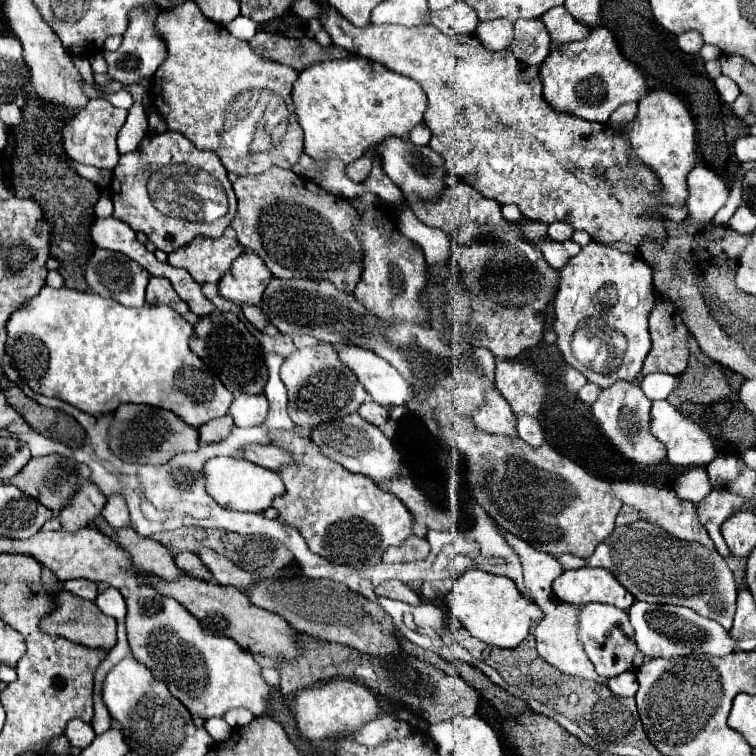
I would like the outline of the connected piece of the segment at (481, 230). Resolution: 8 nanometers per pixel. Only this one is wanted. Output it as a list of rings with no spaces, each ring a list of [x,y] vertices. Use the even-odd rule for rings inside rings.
[[[465,181],[449,185],[443,191],[443,195],[439,197],[439,201],[423,203],[423,201],[411,197],[411,199],[407,199],[407,203],[421,223],[441,229],[441,231],[449,233],[453,239],[451,257],[453,257],[455,267],[459,269],[461,285],[469,293],[469,303],[471,303],[469,327],[475,331],[471,337],[471,345],[487,347],[495,357],[501,357],[501,359],[517,357],[523,349],[537,345],[543,337],[545,309],[557,291],[557,271],[553,267],[549,267],[549,263],[545,261],[539,247],[521,239],[519,227],[515,223],[509,223],[503,219],[501,205],[493,199],[483,197],[479,191],[471,189],[471,185]]]

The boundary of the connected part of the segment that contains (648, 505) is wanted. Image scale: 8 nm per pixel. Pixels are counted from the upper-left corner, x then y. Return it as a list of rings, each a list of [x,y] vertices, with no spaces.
[[[615,481],[615,483],[613,483],[613,495],[615,495],[619,501],[623,501],[625,505],[637,509],[637,513],[639,513],[645,521],[649,521],[649,523],[653,523],[653,525],[665,529],[665,531],[671,533],[673,537],[677,537],[677,539],[681,539],[681,541],[701,543],[701,545],[705,545],[707,549],[715,551],[715,545],[713,545],[713,541],[711,541],[707,529],[701,525],[701,521],[699,521],[699,517],[697,517],[697,507],[691,505],[691,501],[683,501],[673,489],[667,489],[667,487],[661,487],[661,489],[659,489],[659,487],[655,487],[655,485],[641,483],[641,481]]]

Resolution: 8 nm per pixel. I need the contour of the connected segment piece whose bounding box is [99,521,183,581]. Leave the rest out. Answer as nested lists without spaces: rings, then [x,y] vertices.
[[[99,521],[99,531],[107,537],[111,537],[113,531],[113,539],[117,539],[117,543],[131,555],[131,561],[139,571],[147,575],[157,575],[165,581],[177,581],[183,577],[183,571],[173,561],[173,553],[159,541],[141,537],[131,527],[115,531],[105,521]]]

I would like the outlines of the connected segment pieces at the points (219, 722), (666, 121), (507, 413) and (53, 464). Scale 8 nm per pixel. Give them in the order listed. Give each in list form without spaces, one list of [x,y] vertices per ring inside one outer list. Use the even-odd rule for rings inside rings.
[[[213,717],[205,721],[205,729],[207,733],[215,739],[215,741],[227,741],[227,737],[231,735],[231,727],[227,725],[227,721],[223,717]]]
[[[667,89],[649,91],[639,101],[637,117],[627,123],[623,131],[633,145],[631,157],[643,161],[657,173],[663,189],[655,195],[667,205],[683,205],[687,199],[685,179],[687,173],[695,167],[695,123],[687,105]]]
[[[497,389],[487,393],[485,405],[473,413],[473,423],[491,435],[507,435],[517,437],[517,419],[509,407],[509,403],[501,397]]]
[[[57,453],[45,455],[45,457],[33,457],[15,477],[7,479],[7,483],[19,487],[23,493],[31,495],[33,499],[37,499],[41,505],[45,505],[47,509],[51,509],[53,513],[61,511],[63,507],[67,507],[73,499],[73,495],[79,491],[79,473],[77,473],[77,463],[73,459],[61,457]]]

